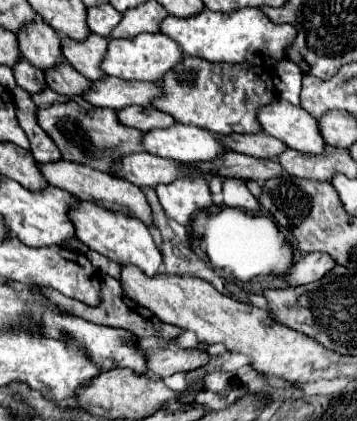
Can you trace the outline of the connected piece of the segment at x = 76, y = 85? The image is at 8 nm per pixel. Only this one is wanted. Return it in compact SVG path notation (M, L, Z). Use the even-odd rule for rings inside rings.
M61 63L59 67L45 71L45 79L55 93L67 97L83 97L83 89L87 89L89 85L89 81L67 63Z

